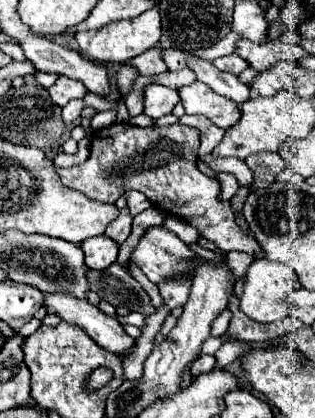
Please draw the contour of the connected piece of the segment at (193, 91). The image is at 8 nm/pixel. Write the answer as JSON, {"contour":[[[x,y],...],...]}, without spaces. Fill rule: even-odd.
{"contour":[[[194,81],[192,85],[182,87],[178,93],[180,93],[180,101],[182,101],[186,113],[204,115],[224,131],[230,129],[240,119],[238,105],[232,103],[230,99],[218,95],[216,91],[206,87],[206,83],[202,83],[202,81]]]}

